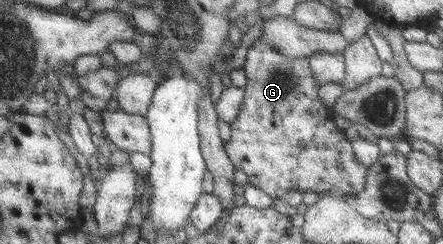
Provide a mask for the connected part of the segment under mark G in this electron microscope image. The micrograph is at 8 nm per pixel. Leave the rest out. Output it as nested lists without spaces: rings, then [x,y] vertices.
[[[257,38],[247,51],[242,70],[247,76],[245,100],[242,102],[239,115],[230,123],[232,135],[224,143],[224,149],[233,165],[244,171],[249,184],[265,191],[272,198],[282,199],[289,191],[315,192],[327,195],[331,189],[343,191],[352,199],[355,194],[366,189],[366,177],[369,168],[353,153],[353,142],[347,138],[347,131],[333,121],[332,109],[320,101],[317,91],[321,85],[315,79],[310,67],[309,57],[290,57],[275,51],[265,39]]]

